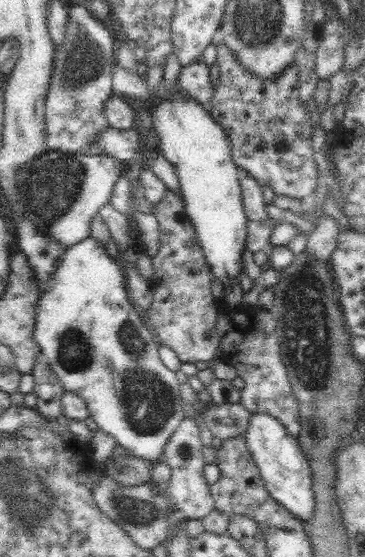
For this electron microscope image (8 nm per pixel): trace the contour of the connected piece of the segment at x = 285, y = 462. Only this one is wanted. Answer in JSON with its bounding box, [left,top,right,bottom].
[248,413,316,522]

